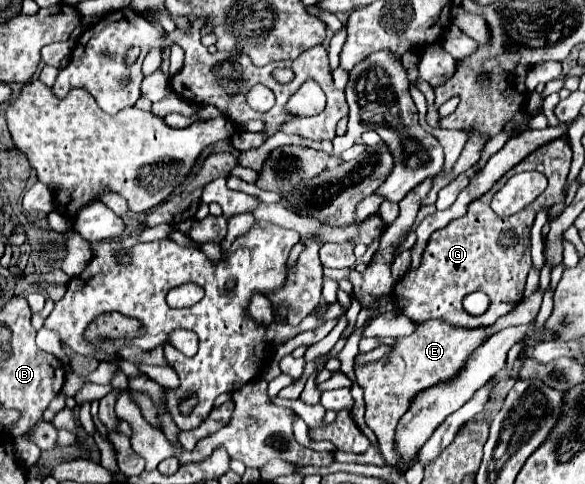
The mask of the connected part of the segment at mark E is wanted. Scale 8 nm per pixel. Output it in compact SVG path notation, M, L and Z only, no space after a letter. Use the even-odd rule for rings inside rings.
M535 291L527 301L517 305L509 315L503 315L495 321L495 325L491 325L487 329L453 327L453 325L447 325L445 321L439 321L439 319L425 321L425 323L417 325L417 331L413 335L399 337L387 359L377 361L377 363L369 363L363 367L355 367L357 383L365 395L365 407L367 407L365 423L375 433L375 437L379 441L379 449L385 449L385 453L395 457L395 463L397 463L399 457L393 453L395 427L397 427L399 417L409 409L409 399L415 393L419 393L439 381L451 379L463 367L467 355L471 355L483 343L483 337L487 333L495 333L495 331L511 325L518 326L532 322L535 315L539 313L542 300L541 291Z

